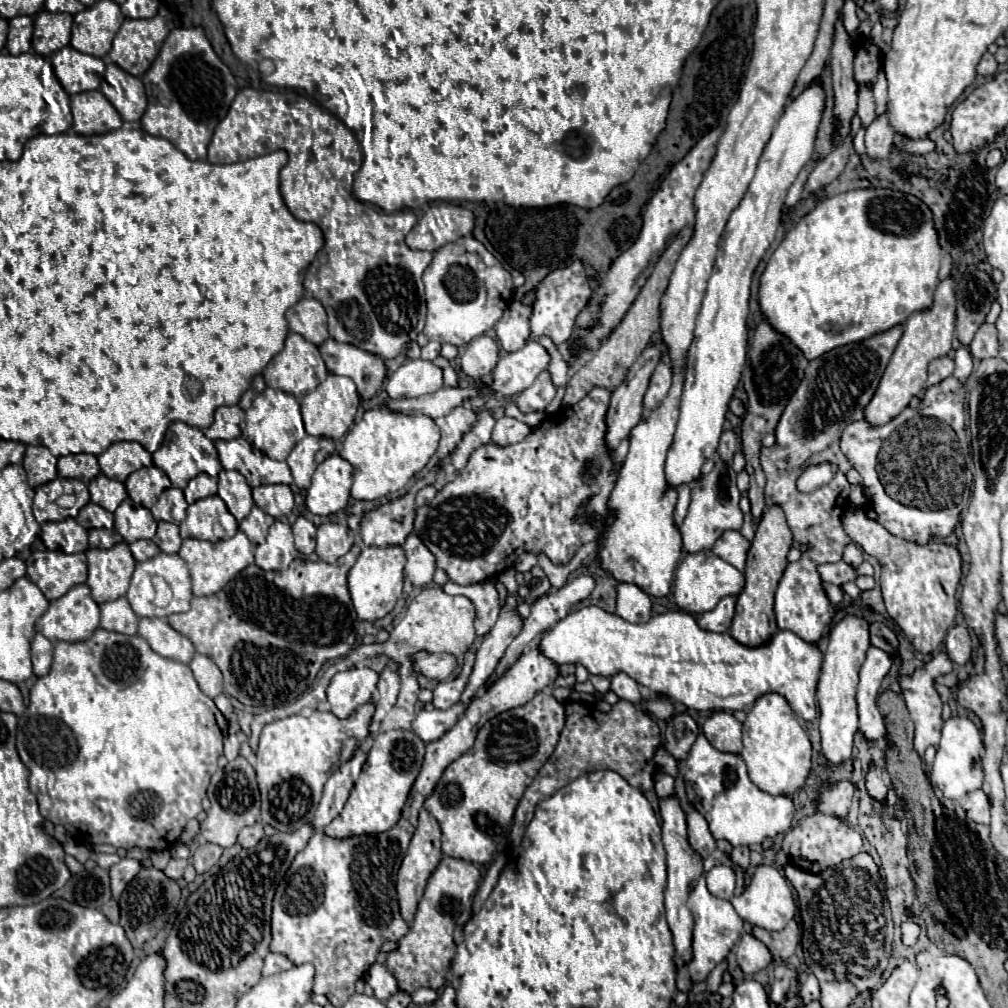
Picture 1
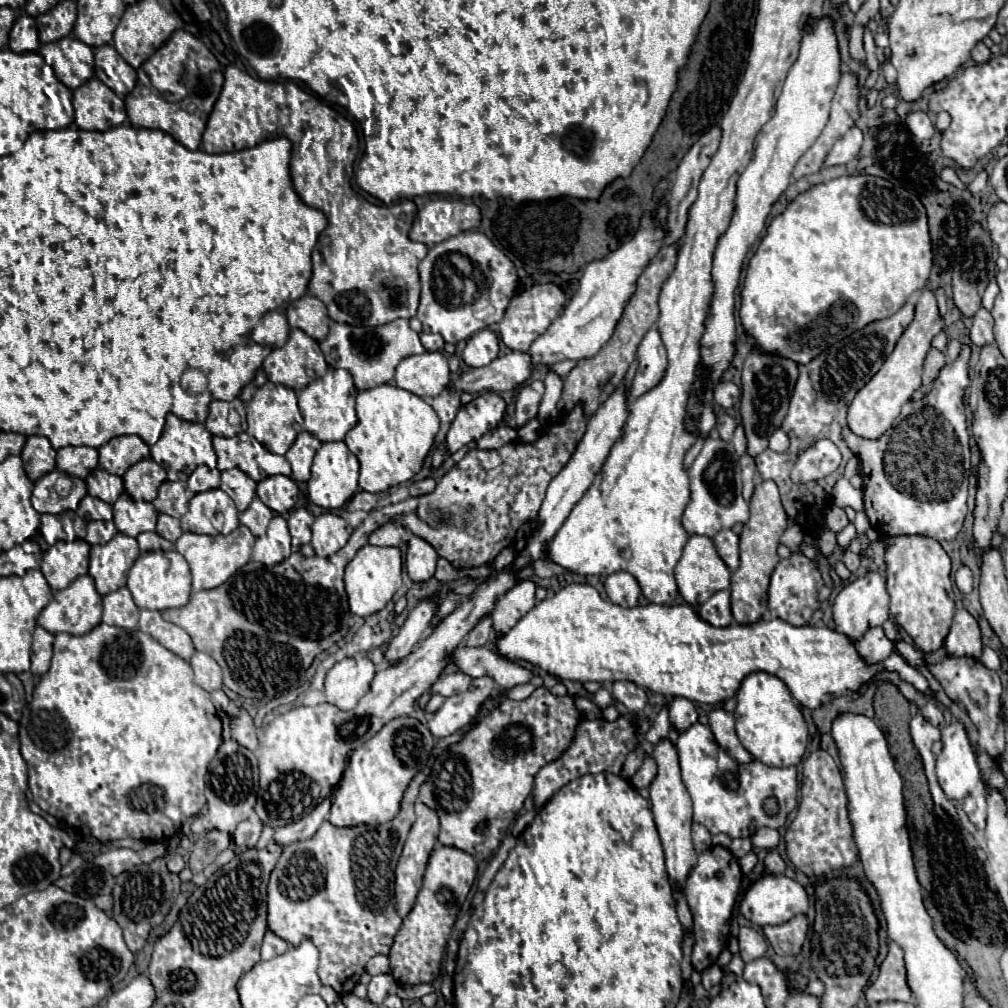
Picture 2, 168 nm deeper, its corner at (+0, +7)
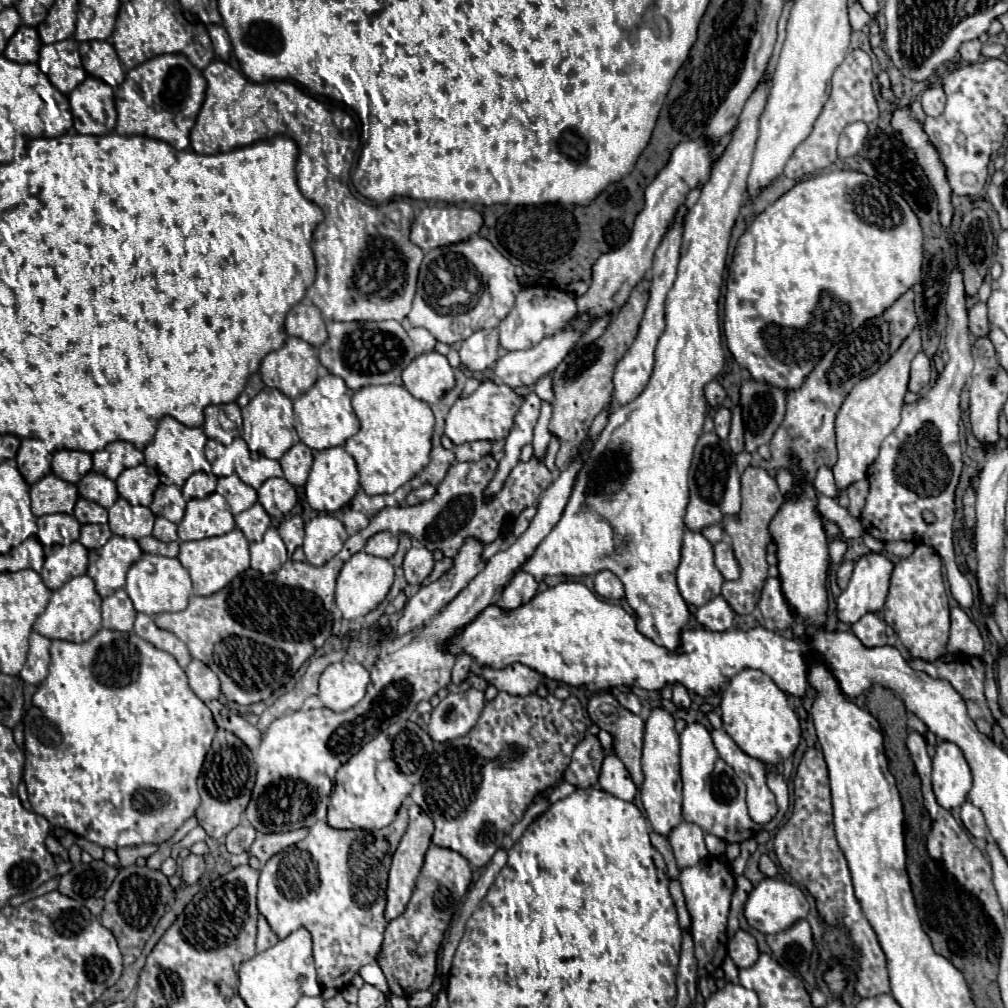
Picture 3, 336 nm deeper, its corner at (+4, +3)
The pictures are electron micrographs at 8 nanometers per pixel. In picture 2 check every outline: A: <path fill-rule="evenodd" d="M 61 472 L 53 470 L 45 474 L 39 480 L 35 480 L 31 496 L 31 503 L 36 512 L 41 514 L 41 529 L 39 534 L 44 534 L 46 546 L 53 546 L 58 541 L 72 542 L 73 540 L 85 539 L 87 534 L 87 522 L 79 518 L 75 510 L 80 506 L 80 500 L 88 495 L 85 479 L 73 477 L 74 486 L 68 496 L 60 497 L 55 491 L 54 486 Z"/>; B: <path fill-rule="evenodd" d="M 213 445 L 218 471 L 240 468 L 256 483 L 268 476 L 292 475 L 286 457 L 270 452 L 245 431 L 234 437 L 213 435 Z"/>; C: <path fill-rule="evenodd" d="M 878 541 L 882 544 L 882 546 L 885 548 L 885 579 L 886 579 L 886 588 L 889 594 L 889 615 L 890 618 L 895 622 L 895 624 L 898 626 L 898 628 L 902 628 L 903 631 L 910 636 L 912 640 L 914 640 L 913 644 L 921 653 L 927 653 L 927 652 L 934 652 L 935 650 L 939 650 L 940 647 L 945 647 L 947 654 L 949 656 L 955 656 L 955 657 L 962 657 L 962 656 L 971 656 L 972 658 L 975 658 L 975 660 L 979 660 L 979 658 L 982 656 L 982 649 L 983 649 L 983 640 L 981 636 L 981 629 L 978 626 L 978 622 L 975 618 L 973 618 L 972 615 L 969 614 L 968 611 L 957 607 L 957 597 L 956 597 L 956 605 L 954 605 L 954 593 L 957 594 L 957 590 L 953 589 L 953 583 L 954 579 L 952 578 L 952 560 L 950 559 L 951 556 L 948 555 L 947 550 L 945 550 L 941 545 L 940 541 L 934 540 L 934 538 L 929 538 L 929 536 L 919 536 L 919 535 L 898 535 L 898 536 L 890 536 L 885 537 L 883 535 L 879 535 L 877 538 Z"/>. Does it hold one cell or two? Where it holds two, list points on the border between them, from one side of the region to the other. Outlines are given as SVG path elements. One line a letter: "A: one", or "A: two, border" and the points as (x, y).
A: two, border (74, 511), (65, 510), (59, 513), (44, 512), (41, 514)
B: one
C: two, border (957, 607), (954, 610), (949, 629), (946, 632), (943, 646)

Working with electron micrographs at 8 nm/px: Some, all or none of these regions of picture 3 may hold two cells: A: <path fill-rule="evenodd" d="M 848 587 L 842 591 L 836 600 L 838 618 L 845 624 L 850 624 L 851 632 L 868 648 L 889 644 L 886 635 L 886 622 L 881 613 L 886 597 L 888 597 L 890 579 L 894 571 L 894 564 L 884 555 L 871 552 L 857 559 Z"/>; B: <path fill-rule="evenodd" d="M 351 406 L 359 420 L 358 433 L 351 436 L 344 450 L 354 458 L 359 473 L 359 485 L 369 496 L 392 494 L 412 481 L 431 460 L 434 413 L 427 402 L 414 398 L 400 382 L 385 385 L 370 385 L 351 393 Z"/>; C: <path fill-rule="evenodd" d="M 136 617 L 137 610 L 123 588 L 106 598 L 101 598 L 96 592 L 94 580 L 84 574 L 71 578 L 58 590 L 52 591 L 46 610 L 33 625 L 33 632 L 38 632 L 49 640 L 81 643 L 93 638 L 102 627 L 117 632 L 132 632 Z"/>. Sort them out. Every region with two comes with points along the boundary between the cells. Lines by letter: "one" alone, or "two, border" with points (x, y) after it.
A: two, border (880, 613), (878, 611), (868, 611), (851, 625)
B: one
C: two, border (103, 598), (100, 605), (101, 624), (103, 626)

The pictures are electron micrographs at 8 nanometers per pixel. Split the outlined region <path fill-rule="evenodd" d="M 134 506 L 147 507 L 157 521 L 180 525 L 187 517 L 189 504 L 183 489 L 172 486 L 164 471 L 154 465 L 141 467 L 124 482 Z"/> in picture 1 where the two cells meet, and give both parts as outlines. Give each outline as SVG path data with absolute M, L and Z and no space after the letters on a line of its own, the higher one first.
M154 465L134 471L126 479L124 485L127 496L134 506L147 507L149 510L158 502L158 496L172 487L166 473Z
M172 486L158 496L158 502L149 511L156 522L168 521L179 526L187 517L188 506L183 489Z

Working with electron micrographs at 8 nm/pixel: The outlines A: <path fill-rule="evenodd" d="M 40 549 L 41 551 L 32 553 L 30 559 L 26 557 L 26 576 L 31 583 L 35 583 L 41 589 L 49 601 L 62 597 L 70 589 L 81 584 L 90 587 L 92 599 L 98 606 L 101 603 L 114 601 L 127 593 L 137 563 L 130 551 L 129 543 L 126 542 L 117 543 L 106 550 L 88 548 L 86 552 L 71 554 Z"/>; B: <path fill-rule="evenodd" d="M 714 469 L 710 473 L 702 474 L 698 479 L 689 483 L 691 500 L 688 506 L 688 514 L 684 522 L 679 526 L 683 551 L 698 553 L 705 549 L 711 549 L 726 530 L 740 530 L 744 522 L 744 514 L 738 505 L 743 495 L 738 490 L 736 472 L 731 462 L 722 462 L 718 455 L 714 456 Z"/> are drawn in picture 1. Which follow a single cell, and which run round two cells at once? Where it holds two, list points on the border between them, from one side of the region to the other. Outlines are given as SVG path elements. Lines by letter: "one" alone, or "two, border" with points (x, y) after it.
A: two, border (85, 552), (87, 570), (85, 583)
B: one

